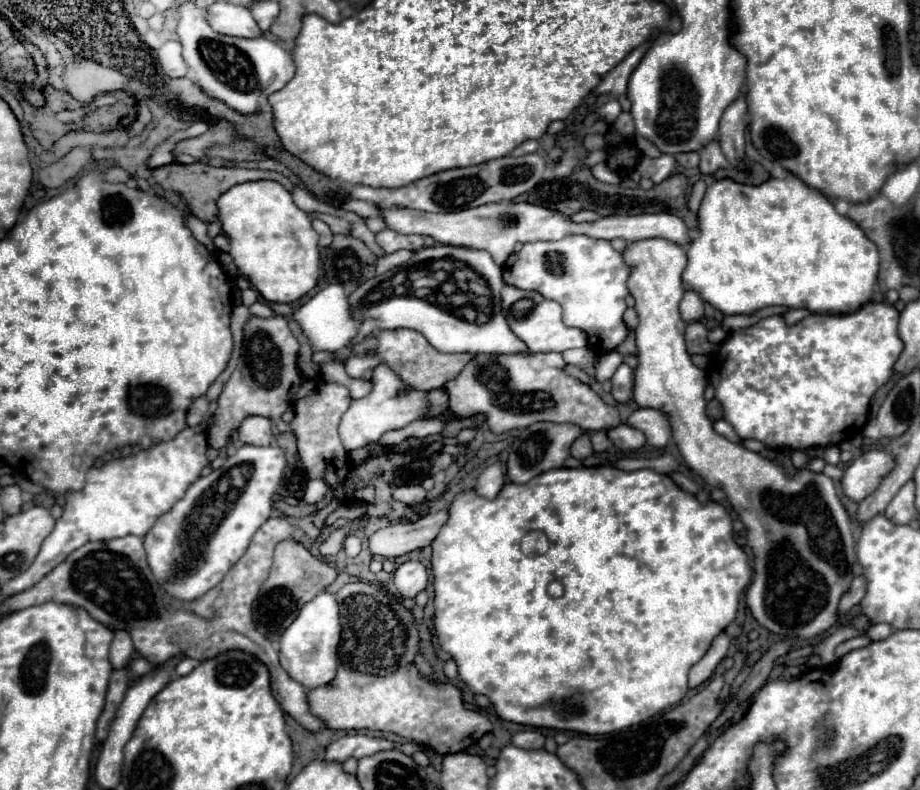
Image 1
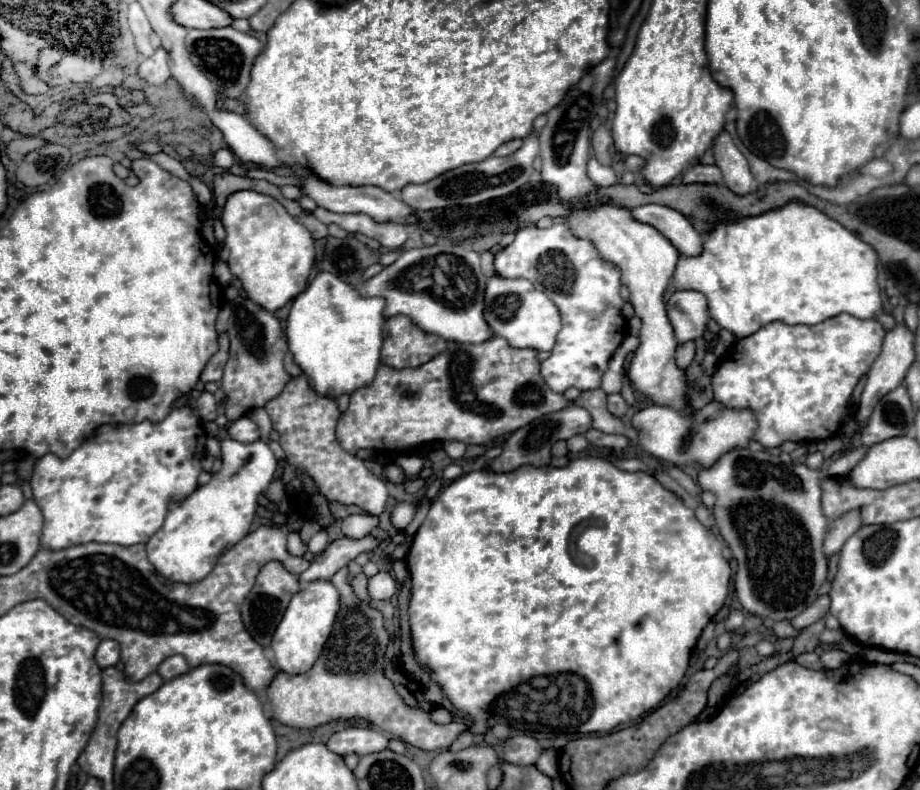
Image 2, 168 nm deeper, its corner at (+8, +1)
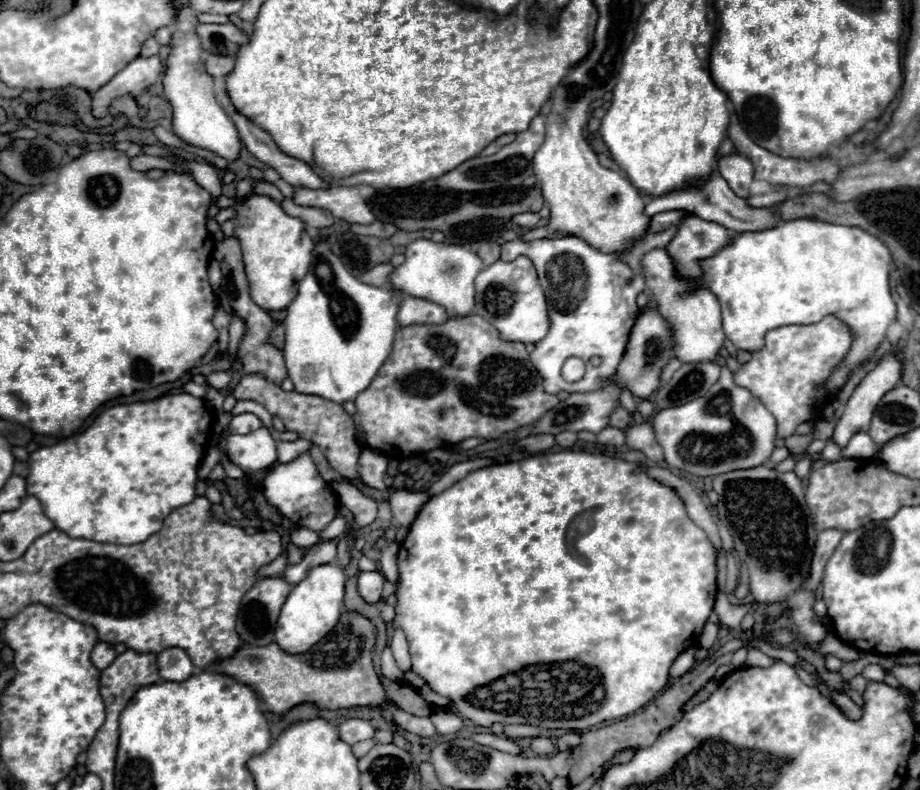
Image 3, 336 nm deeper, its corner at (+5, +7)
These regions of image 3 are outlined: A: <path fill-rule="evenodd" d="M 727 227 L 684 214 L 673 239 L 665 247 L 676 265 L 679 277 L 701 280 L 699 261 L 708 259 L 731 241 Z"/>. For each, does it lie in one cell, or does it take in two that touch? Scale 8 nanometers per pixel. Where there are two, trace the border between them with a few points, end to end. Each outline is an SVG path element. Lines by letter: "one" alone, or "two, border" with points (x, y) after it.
A: one

